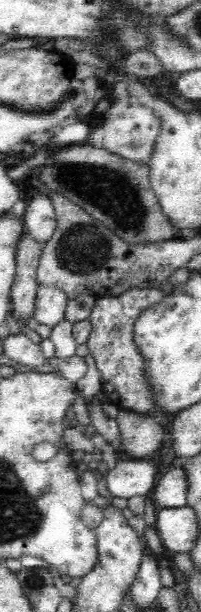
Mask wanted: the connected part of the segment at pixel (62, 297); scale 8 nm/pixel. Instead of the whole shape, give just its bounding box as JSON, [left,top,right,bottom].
[34,283,69,327]

